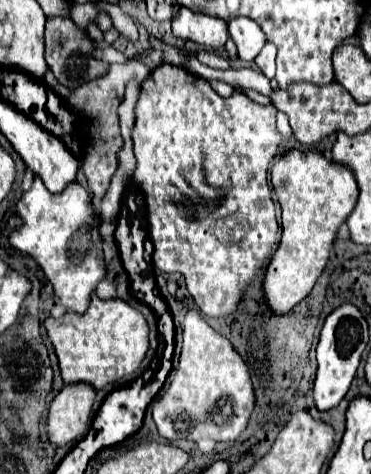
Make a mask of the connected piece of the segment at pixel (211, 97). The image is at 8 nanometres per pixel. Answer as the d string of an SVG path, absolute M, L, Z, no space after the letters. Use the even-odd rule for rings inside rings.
M167 63L153 69L141 85L141 95L135 107L137 119L133 127L133 151L137 157L133 177L135 185L143 189L147 201L147 221L151 241L155 245L153 263L165 273L179 271L187 281L191 297L207 317L231 315L239 307L245 289L253 283L257 273L267 267L279 245L279 225L267 185L269 165L281 141L281 135L277 135L275 129L275 111L277 109L273 105L259 105L241 91L235 91L227 99L219 97L205 79L183 67ZM207 145L213 145L215 151L229 157L231 187L215 189L213 195L199 195L199 191L195 191L183 175L205 175L203 161Z

